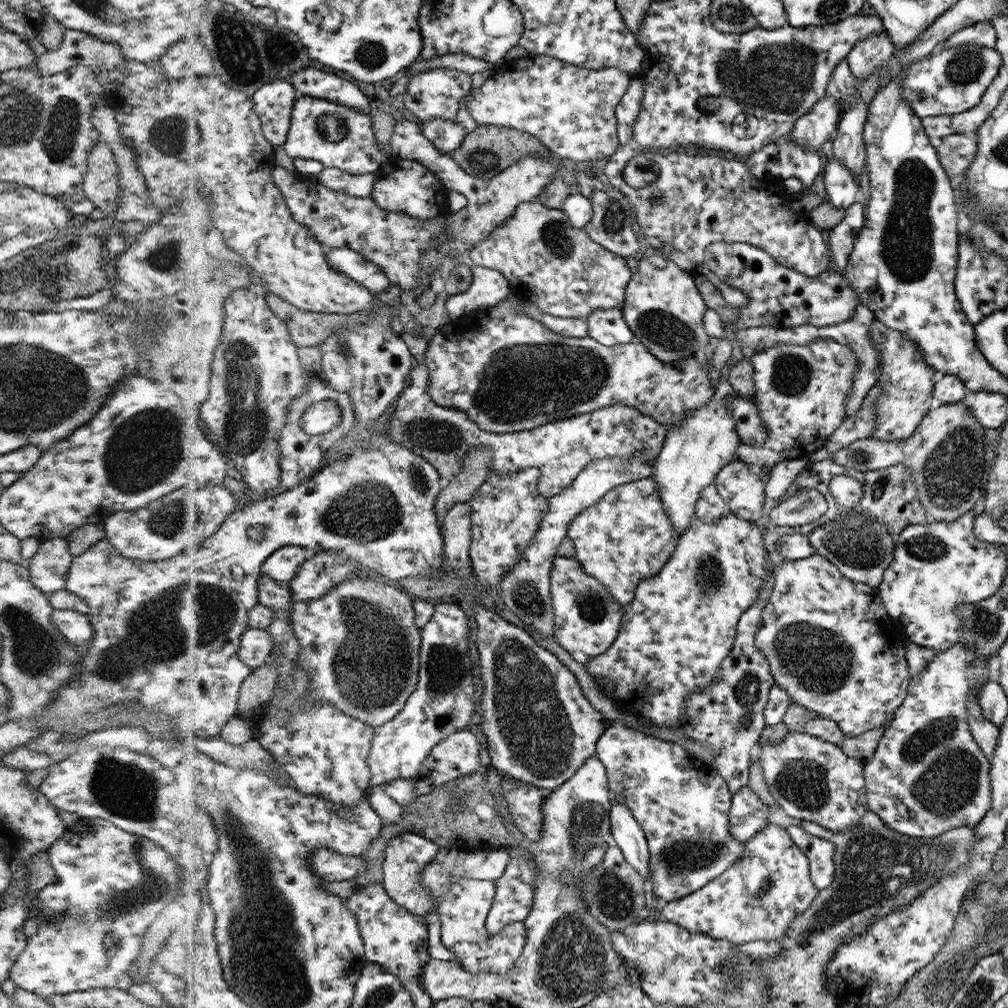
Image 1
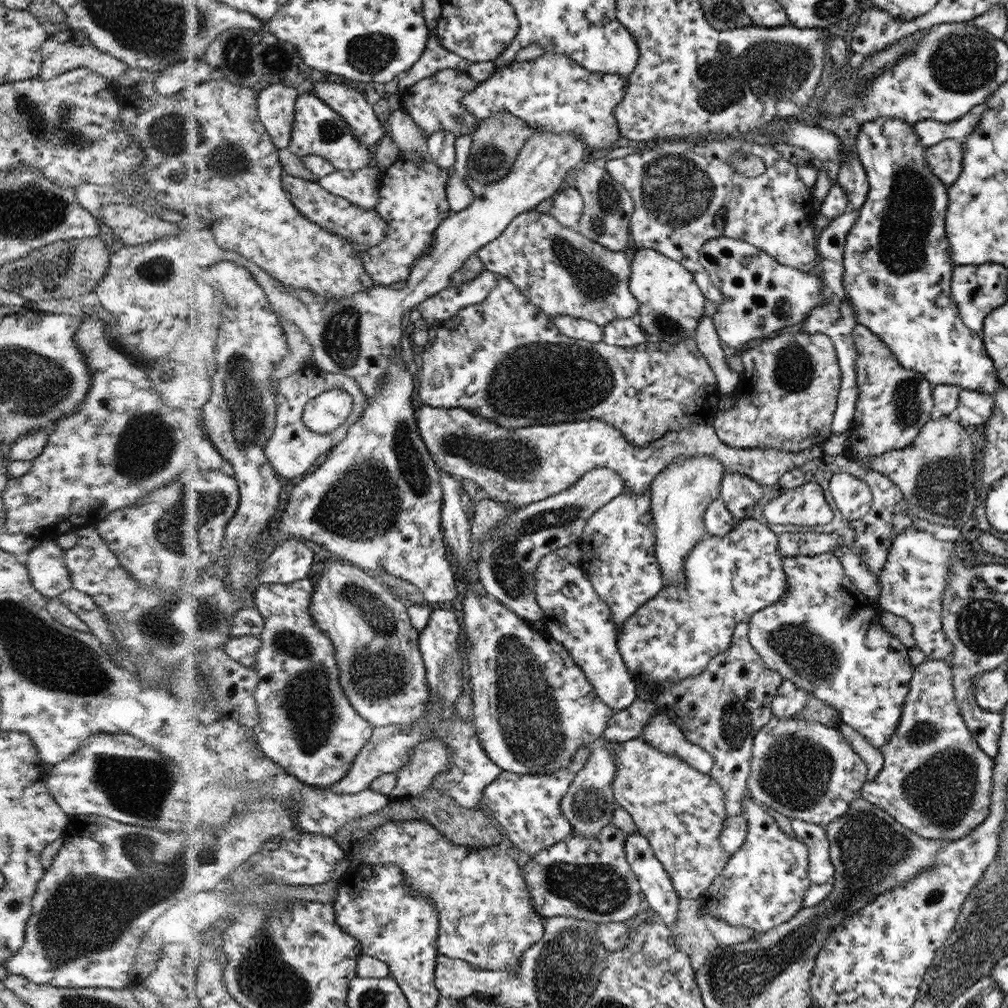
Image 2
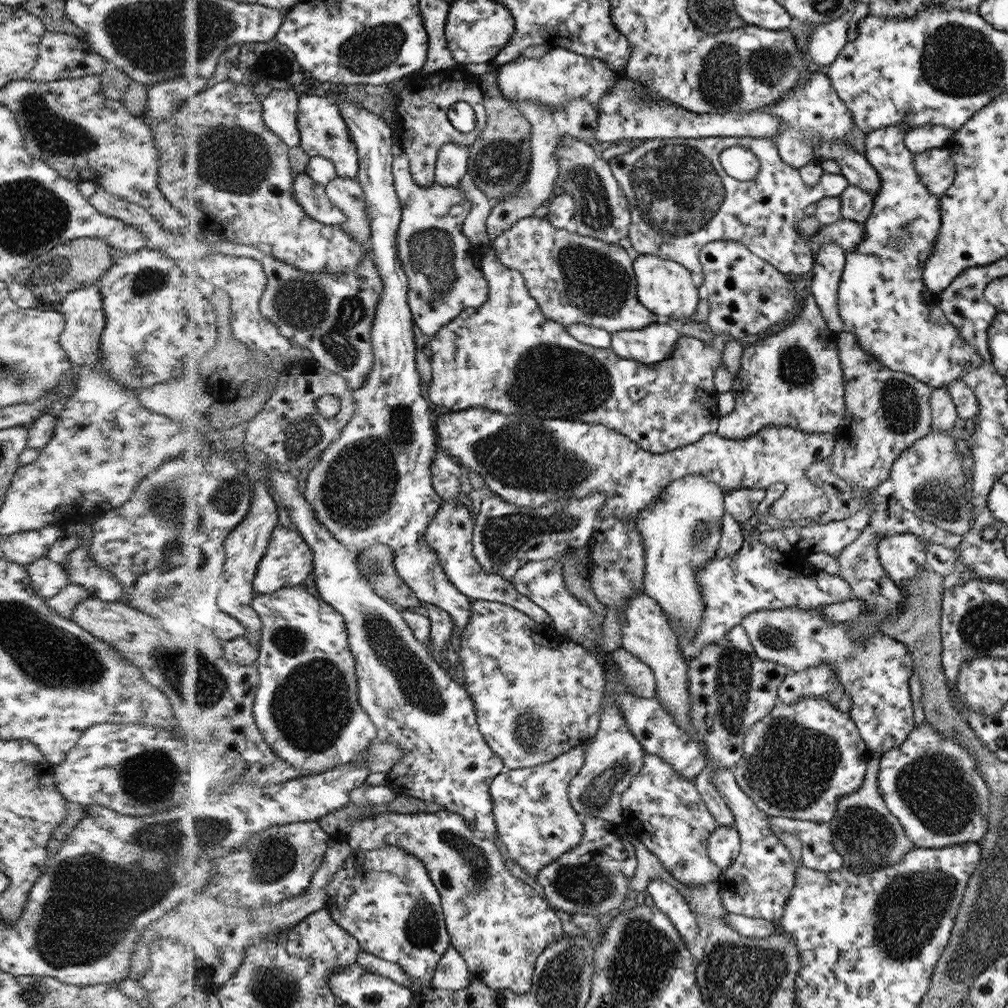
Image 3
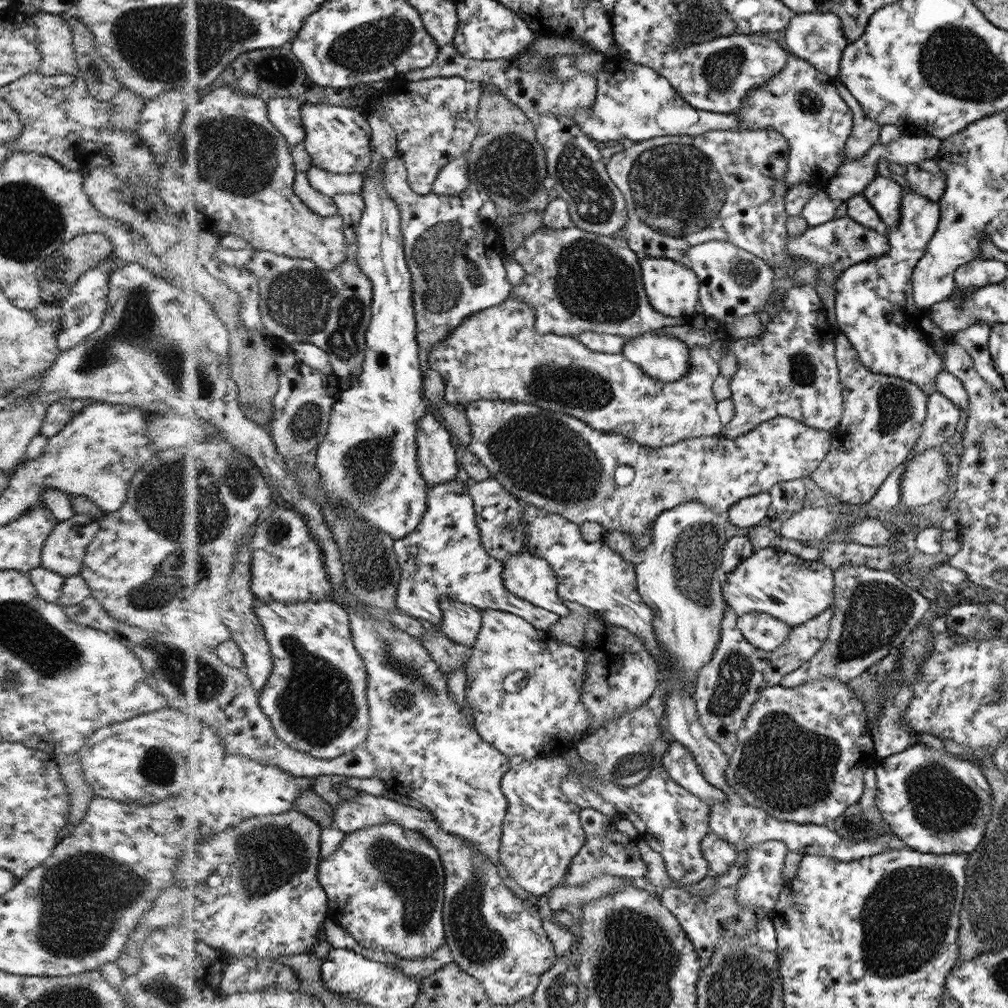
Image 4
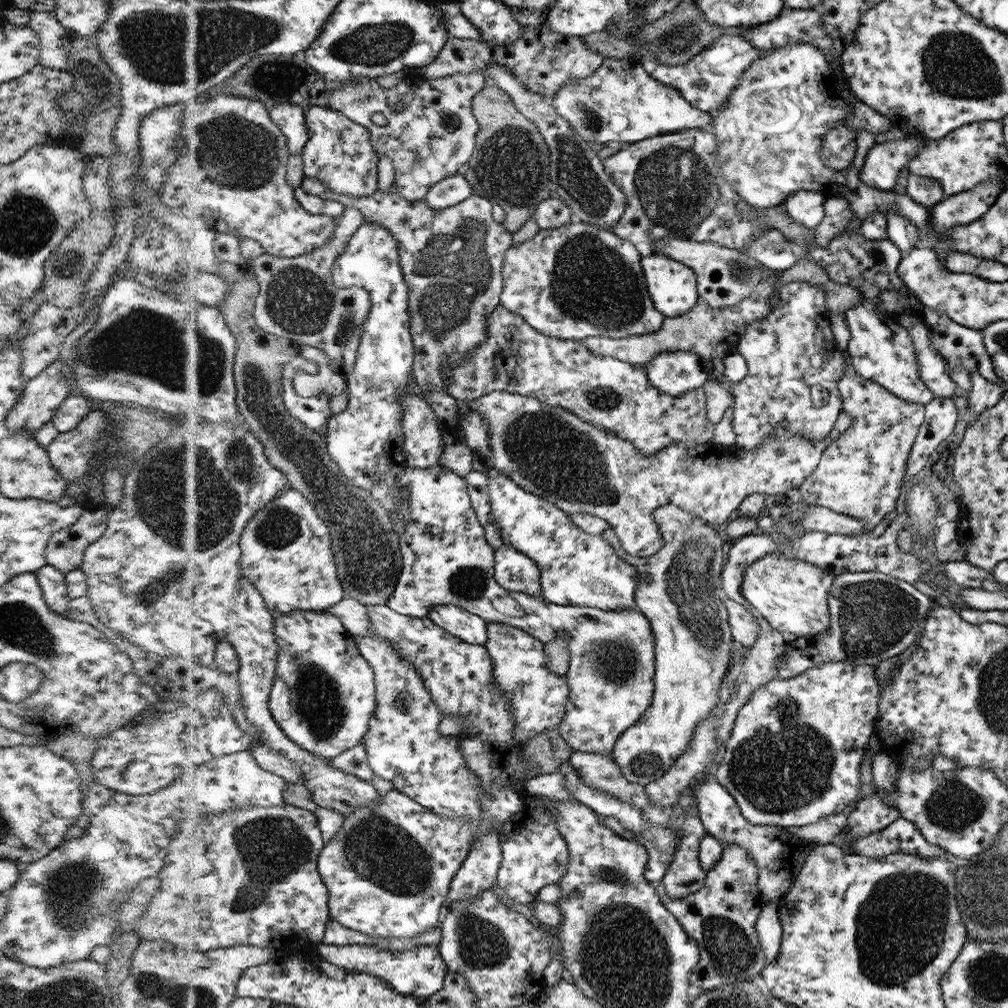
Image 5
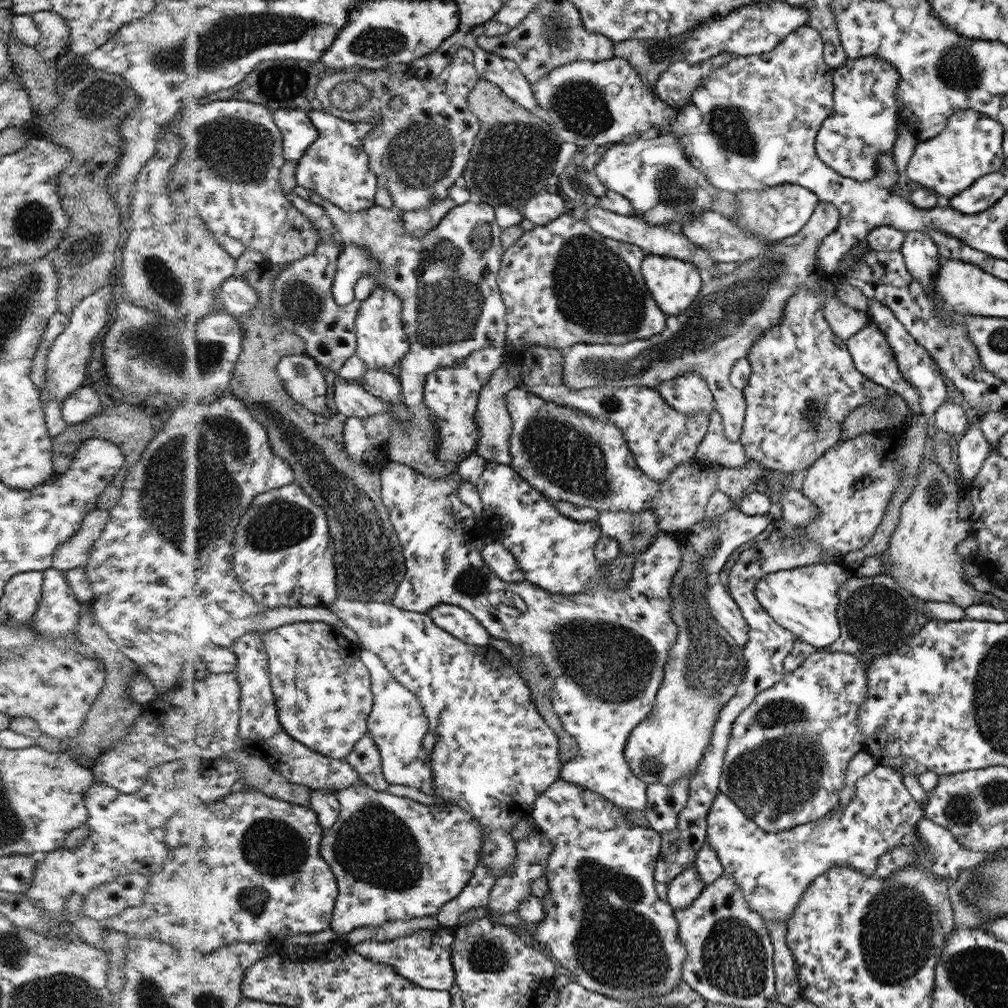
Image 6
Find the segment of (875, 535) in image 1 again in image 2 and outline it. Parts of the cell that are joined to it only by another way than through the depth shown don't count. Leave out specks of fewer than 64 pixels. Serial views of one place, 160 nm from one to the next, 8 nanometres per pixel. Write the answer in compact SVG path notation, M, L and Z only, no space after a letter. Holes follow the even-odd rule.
M841 545L841 548L833 550L833 556L840 560L841 566L849 570L849 578L861 586L861 594L870 599L876 599L879 596L880 585L876 574L857 556L853 554L847 546Z

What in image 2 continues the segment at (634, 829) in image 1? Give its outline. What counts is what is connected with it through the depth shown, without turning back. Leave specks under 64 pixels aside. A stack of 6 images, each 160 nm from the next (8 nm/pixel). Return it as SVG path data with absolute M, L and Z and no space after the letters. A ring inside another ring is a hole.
M637 832L627 835L624 849L629 866L639 879L641 891L649 903L649 913L661 916L667 928L675 928L679 896L673 891L662 864L655 858L648 839Z

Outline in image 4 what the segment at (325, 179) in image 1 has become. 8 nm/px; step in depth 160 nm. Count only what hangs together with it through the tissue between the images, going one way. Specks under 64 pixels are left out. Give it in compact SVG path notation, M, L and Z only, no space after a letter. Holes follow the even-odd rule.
M336 194L334 201L340 216L344 219L344 233L349 245L348 260L335 270L323 270L315 262L291 258L271 251L247 247L232 252L233 266L239 264L242 269L255 273L260 278L260 309L265 328L275 337L287 343L311 343L329 353L330 363L335 377L355 381L363 374L366 359L366 333L372 321L372 302L374 288L372 280L361 270L358 263L358 228L365 212L364 197L360 194Z

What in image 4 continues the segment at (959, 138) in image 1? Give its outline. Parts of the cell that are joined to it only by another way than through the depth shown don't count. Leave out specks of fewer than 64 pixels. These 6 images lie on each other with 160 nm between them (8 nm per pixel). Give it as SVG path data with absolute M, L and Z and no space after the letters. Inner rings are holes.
M932 158L927 160L911 163L905 166L904 176L906 179L905 191L911 189L914 193L924 196L930 201L938 201L944 191L945 175L938 167L938 164Z

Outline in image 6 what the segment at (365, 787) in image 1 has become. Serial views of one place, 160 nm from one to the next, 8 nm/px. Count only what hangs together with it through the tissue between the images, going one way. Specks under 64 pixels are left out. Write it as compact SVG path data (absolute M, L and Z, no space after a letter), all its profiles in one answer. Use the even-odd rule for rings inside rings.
M313 621L313 622L296 622L286 625L281 625L275 629L269 630L264 635L264 643L268 650L270 656L270 670L272 672L272 690L276 695L276 705L278 708L278 713L280 714L281 724L284 726L284 729L288 731L293 738L297 739L299 742L305 744L305 746L312 747L313 750L324 754L325 756L330 756L331 758L343 759L347 758L357 742L361 740L365 735L369 734L368 728L368 718L372 713L374 707L374 693L372 692L372 674L368 669L368 666L365 666L362 657L362 649L359 644L355 644L339 630L336 630L331 624L327 622Z

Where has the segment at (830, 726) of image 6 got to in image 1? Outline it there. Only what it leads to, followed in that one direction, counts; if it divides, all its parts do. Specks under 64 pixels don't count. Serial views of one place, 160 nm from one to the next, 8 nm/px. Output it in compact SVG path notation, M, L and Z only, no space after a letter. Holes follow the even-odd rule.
M787 732L779 743L756 747L765 786L787 816L814 822L831 832L847 832L868 812L863 762L848 756L831 742L804 732Z

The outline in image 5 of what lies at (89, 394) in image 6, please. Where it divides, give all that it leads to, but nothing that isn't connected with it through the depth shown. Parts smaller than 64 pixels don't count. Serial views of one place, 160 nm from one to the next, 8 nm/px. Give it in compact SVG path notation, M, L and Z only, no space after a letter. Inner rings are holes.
M67 395L51 416L50 422L57 433L69 432L77 427L90 412L89 400L83 395Z

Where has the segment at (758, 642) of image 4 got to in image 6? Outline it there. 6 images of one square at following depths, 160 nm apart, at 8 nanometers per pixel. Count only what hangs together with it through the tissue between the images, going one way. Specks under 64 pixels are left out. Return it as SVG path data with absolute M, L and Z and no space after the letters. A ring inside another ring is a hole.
M715 581L713 586L704 590L704 601L711 616L730 634L737 645L748 641L748 623L740 613L740 607L733 602L723 585Z

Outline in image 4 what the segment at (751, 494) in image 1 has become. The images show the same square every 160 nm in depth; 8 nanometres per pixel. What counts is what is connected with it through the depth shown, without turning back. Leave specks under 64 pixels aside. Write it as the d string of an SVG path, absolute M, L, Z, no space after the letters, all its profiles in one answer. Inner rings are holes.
M768 492L742 498L728 508L729 522L739 528L755 526L768 516L770 502L771 495Z

